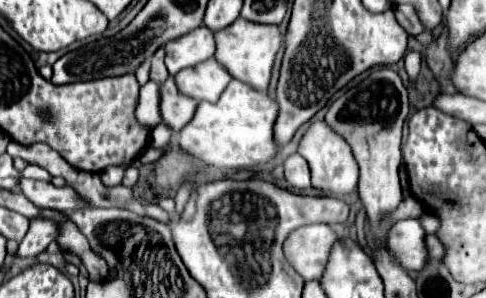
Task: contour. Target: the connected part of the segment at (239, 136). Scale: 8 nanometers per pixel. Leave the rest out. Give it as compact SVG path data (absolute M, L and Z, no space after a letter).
M233 79L217 103L199 103L195 117L179 131L179 147L217 169L253 169L267 165L279 151L273 137L277 111L277 101L265 91Z

